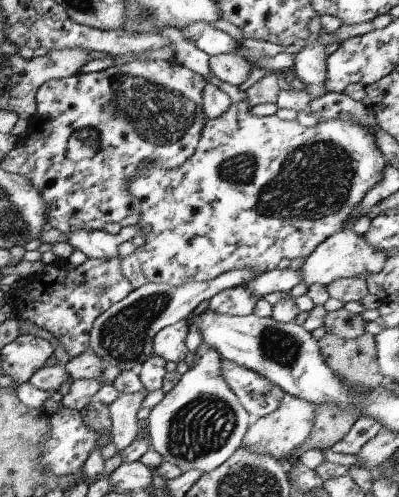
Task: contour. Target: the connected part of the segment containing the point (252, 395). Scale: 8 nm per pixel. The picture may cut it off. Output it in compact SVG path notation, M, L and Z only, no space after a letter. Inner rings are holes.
M226 359L220 360L219 375L251 420L270 414L284 394L261 374Z

